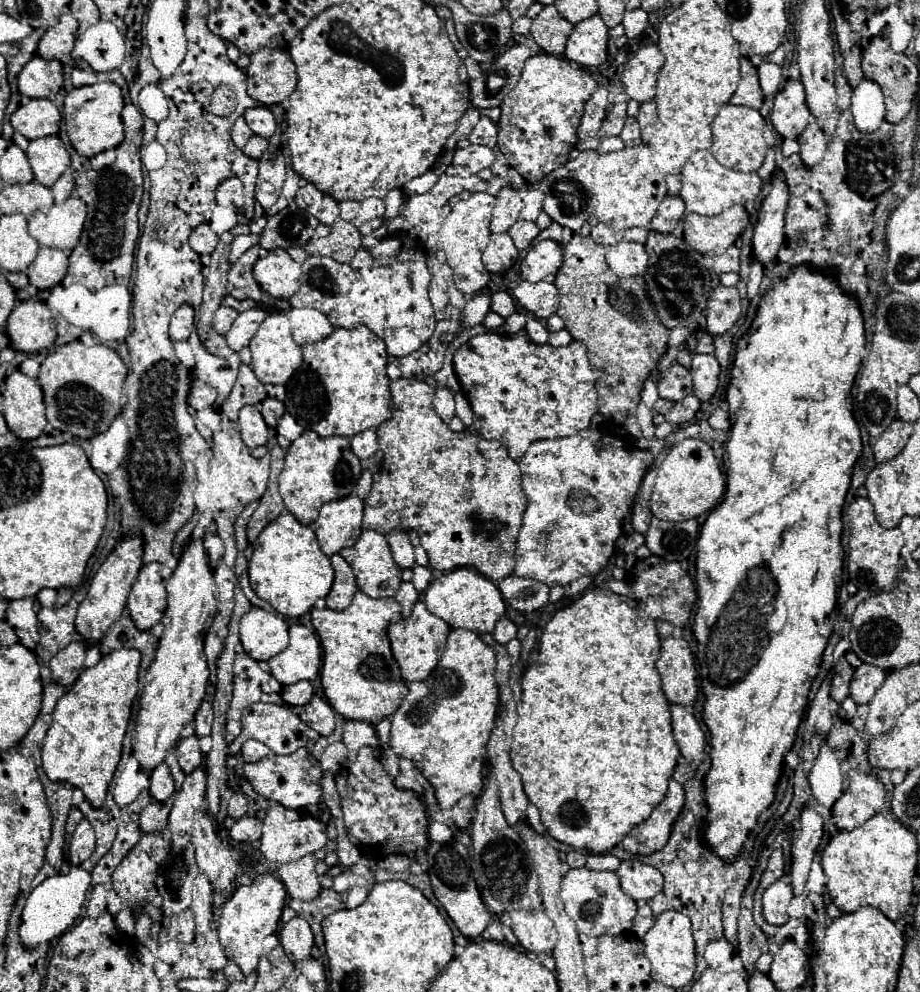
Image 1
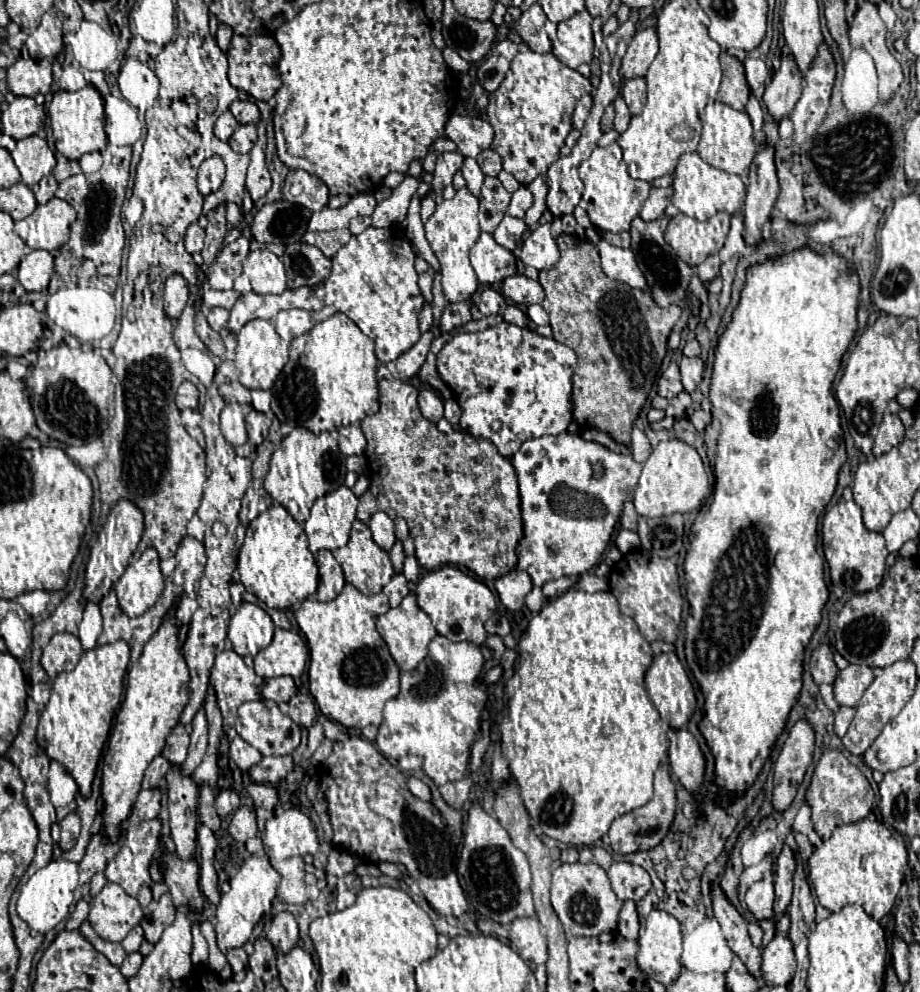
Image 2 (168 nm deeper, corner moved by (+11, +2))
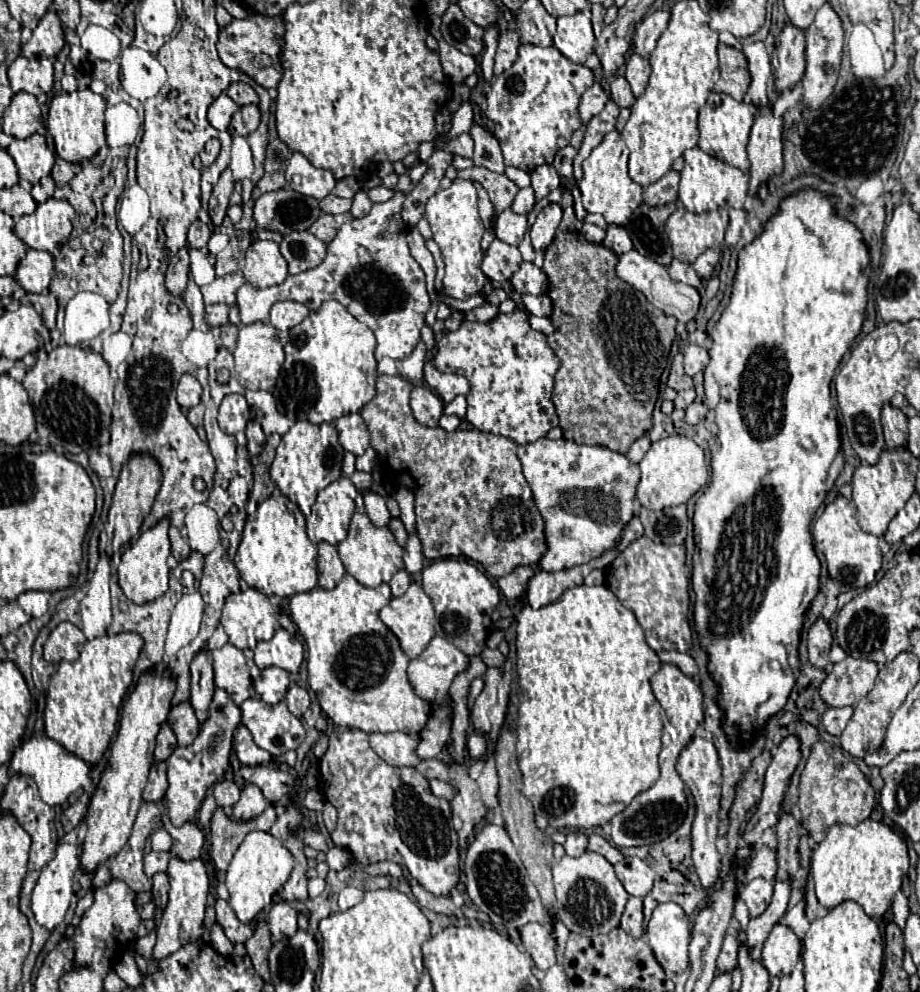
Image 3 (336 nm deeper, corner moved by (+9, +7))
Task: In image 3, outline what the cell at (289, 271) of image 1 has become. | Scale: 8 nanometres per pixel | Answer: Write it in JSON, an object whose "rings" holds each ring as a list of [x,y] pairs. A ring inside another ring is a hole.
{"rings":[[[256,240],[246,250],[244,278],[256,288],[282,284],[288,276],[288,264],[272,240]]]}

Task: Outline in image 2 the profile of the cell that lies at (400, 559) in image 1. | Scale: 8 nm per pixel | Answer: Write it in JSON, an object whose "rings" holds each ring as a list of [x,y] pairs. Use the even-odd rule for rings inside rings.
{"rings":[[[374,513],[368,527],[370,527],[372,537],[378,547],[382,547],[384,551],[390,551],[394,547],[394,543],[396,543],[394,521],[386,513]]]}

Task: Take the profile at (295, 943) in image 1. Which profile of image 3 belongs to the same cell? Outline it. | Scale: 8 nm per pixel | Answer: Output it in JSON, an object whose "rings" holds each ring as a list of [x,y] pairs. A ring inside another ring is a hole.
{"rings":[[[276,902],[272,904],[268,912],[268,926],[274,936],[274,940],[294,936],[298,926],[296,926],[296,916],[298,912],[288,904],[288,902]]]}

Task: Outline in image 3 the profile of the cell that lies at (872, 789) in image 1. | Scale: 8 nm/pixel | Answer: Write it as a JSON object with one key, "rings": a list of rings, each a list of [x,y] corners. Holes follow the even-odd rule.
{"rings":[[[824,740],[812,746],[810,758],[806,760],[806,766],[800,774],[798,792],[800,792],[798,808],[802,812],[800,824],[814,838],[814,842],[822,842],[828,828],[836,822],[850,824],[850,826],[860,824],[862,820],[870,816],[876,804],[876,794],[870,782],[860,772],[860,768],[852,762],[852,758],[846,756],[840,746],[824,742]]]}

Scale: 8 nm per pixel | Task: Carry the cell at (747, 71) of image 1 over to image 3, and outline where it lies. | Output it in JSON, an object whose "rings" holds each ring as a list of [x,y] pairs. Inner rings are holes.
{"rings":[[[718,44],[718,62],[720,62],[720,80],[716,82],[716,92],[730,94],[734,100],[742,100],[750,84],[748,62],[742,50]]]}

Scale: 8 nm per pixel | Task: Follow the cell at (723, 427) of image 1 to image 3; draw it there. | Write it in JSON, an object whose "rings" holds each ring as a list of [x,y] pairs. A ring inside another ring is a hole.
{"rings":[[[693,403],[685,410],[685,421],[688,424],[696,425],[705,418],[708,412],[707,407],[702,403]]]}

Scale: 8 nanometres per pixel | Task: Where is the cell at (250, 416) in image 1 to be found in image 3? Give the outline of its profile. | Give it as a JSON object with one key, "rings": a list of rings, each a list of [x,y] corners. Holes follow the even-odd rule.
{"rings":[[[228,394],[224,396],[220,410],[218,410],[218,424],[228,434],[244,432],[246,424],[250,422],[250,406],[242,394]]]}

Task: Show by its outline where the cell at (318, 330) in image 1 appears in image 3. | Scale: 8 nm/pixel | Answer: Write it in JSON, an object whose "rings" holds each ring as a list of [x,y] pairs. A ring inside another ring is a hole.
{"rings":[[[290,300],[276,302],[270,308],[270,324],[282,332],[300,324],[306,316],[308,316],[308,308],[300,302],[290,302]]]}

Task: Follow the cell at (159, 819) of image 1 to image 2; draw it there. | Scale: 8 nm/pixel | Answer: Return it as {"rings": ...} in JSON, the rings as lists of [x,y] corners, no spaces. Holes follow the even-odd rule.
{"rings":[[[148,789],[140,791],[138,801],[134,805],[134,811],[140,821],[150,821],[156,819],[160,813],[160,789]]]}

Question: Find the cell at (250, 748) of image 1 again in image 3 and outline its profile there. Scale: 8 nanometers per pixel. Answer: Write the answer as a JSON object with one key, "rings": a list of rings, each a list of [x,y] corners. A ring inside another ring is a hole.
{"rings":[[[242,724],[238,726],[238,730],[236,730],[236,734],[234,734],[234,750],[236,750],[240,762],[246,764],[246,766],[266,764],[266,762],[272,760],[272,756],[270,756],[266,750],[262,750],[260,746],[254,744],[252,734],[250,734],[248,728],[242,726]]]}

